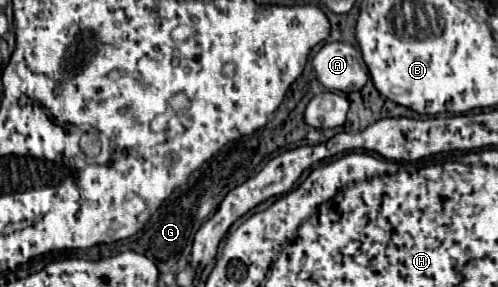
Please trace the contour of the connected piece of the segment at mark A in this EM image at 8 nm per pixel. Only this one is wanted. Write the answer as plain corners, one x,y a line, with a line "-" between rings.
325,43
313,57
317,79
331,91
357,91
367,83
367,73
359,65
359,53
349,43

